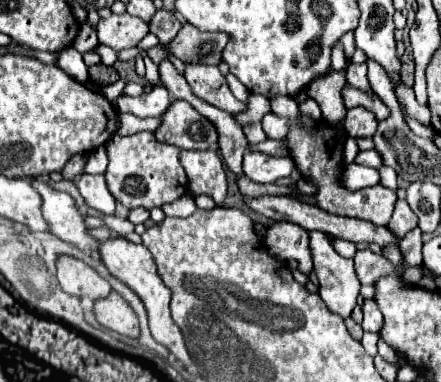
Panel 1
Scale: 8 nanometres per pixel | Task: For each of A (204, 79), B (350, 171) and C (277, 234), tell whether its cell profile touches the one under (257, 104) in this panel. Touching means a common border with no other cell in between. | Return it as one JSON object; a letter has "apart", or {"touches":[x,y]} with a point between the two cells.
{"A":{"touches":[241,110]},"B":"apart","C":"apart"}

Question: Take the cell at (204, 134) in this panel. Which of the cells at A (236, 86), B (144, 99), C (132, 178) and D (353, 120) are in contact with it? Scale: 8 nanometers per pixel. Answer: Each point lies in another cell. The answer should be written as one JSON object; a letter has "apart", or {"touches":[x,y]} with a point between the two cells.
{"A":"apart","B":{"touches":[167,108]},"C":{"touches":[165,142]},"D":"apart"}

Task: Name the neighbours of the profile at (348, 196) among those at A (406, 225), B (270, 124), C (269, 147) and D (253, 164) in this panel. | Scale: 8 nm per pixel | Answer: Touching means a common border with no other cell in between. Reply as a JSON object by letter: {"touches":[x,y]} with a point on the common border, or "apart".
{"A":{"touches":[393,212]},"B":{"touches":[284,118]},"C":{"touches":[286,147]},"D":{"touches":[292,160]}}

